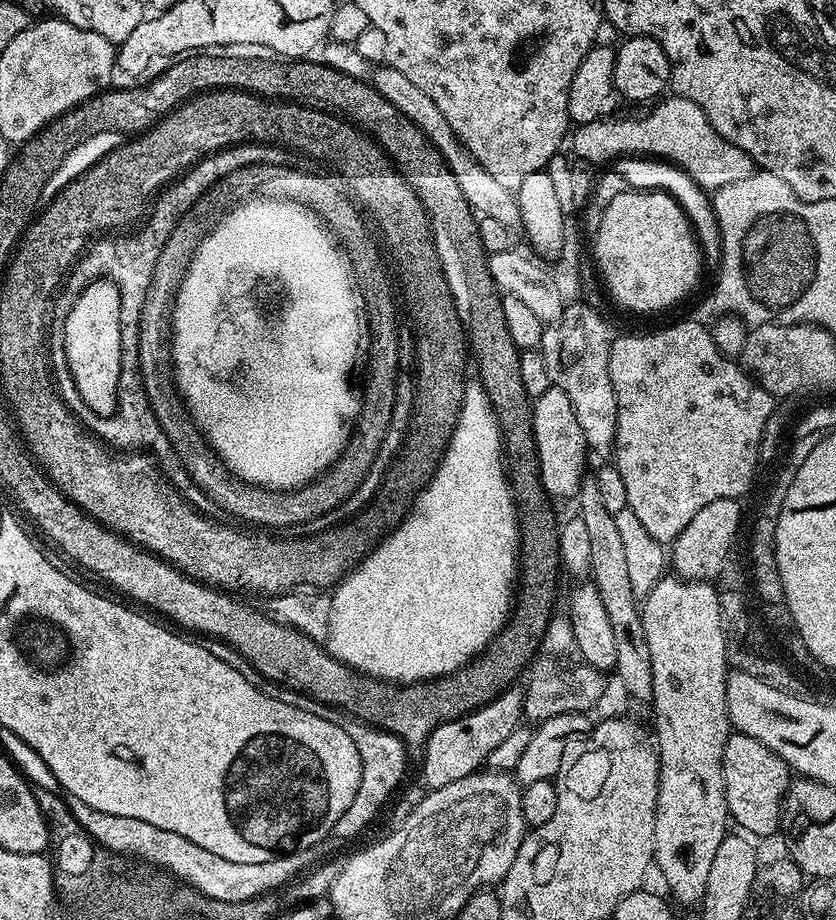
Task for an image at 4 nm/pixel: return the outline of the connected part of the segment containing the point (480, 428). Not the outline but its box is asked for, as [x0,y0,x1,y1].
[326,378,518,682]

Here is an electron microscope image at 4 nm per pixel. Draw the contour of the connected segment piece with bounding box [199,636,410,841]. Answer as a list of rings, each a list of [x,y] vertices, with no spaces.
[[[214,636],[203,637],[199,643],[202,650],[208,651],[213,658],[218,658],[220,661],[226,662],[226,666],[238,670],[238,674],[242,674],[242,678],[246,678],[246,682],[250,682],[250,686],[254,686],[259,692],[266,694],[266,698],[278,698],[278,702],[298,706],[310,714],[324,712],[327,720],[334,722],[342,730],[346,730],[346,734],[350,734],[350,742],[354,742],[354,746],[360,755],[362,778],[358,782],[358,794],[354,794],[354,802],[350,802],[346,814],[342,814],[342,818],[338,818],[338,822],[332,828],[332,836],[337,841],[354,839],[383,810],[384,803],[389,799],[388,804],[397,795],[398,789],[401,787],[400,779],[403,778],[404,771],[408,768],[408,760],[410,760],[410,754],[404,749],[403,742],[394,734],[384,732],[380,728],[374,728],[370,724],[365,724],[363,720],[358,720],[356,717],[348,715],[347,712],[341,712],[334,706],[323,704],[317,700],[308,700],[306,694],[298,694],[289,688],[281,688],[279,684],[266,679],[261,672],[254,670],[254,666],[250,666],[250,662],[239,656],[229,644],[224,644]]]

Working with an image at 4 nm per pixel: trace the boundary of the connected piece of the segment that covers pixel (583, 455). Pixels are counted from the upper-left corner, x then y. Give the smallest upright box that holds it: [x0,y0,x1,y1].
[532,386,590,498]

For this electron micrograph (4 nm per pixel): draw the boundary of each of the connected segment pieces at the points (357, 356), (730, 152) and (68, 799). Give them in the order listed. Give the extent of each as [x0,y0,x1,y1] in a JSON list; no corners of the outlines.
[[168,195,372,496],[570,94,754,190],[63,792,337,903]]

